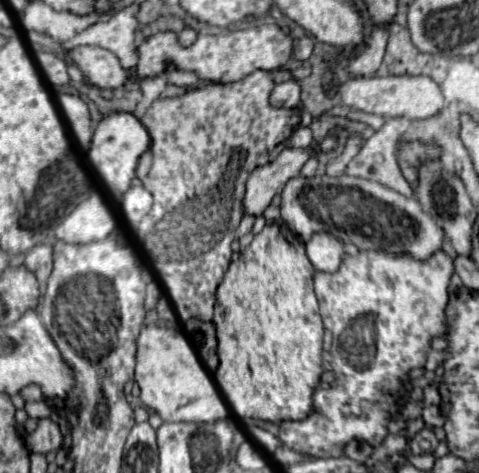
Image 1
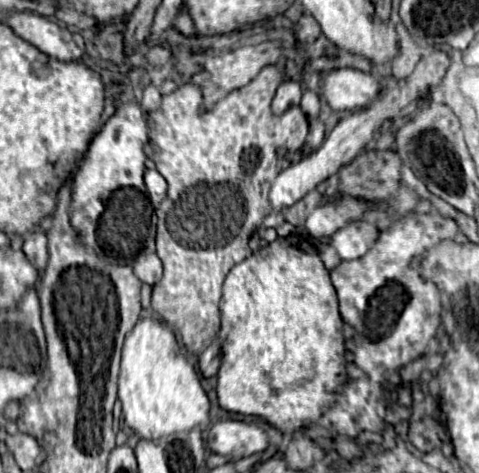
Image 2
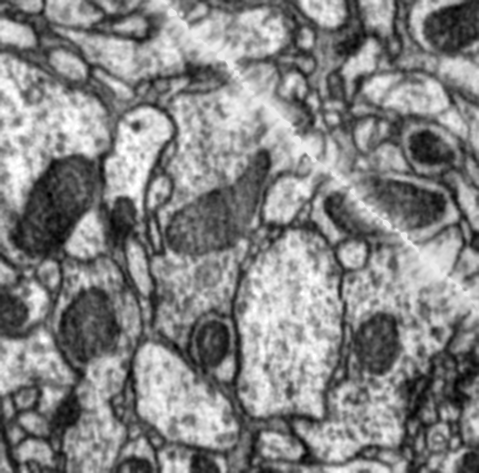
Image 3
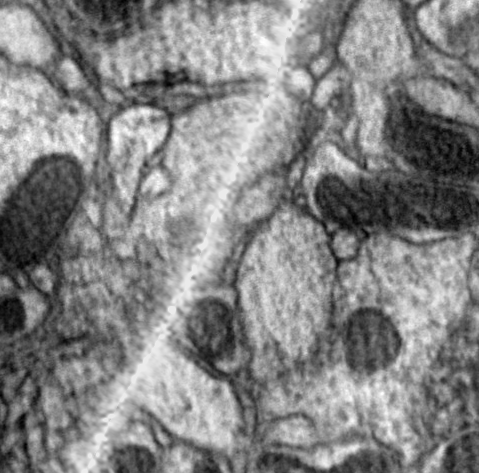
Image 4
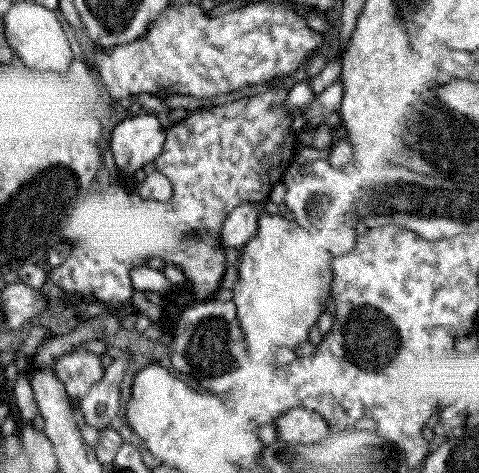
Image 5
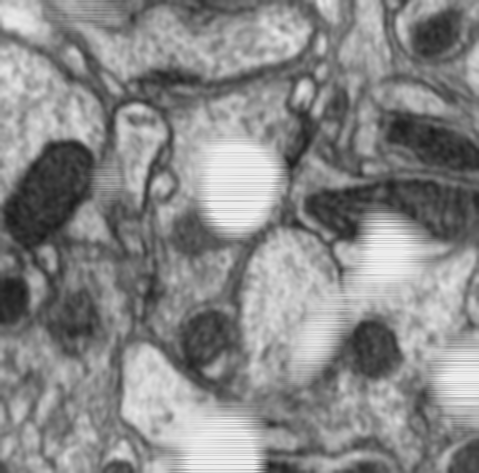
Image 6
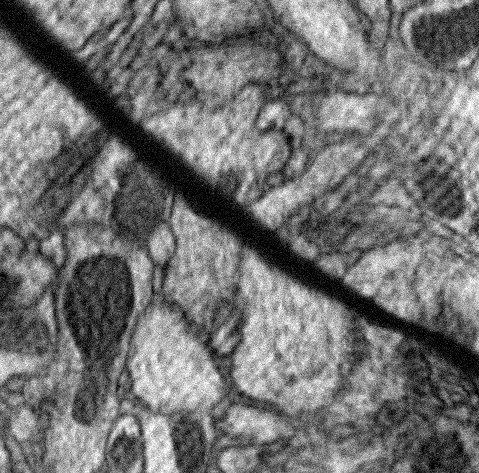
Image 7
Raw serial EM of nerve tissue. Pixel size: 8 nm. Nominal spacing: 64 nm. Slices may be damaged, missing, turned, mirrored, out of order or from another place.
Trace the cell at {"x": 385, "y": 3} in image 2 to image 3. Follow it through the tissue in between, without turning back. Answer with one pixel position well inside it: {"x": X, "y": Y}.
{"x": 362, "y": 63}

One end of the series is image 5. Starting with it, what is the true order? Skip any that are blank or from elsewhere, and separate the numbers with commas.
5, 4, 6, 3, 1, 7, 2

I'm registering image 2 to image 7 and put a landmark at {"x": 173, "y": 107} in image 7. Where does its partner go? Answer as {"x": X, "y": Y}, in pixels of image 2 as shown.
{"x": 190, "y": 88}

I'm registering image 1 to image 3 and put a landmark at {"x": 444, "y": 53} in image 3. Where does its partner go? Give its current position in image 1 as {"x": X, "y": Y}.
{"x": 444, "y": 55}

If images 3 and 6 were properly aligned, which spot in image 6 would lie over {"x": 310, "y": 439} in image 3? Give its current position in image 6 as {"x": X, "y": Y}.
{"x": 306, "y": 431}

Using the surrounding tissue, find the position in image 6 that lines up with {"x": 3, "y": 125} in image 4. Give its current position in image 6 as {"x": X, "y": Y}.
{"x": 13, "y": 109}

